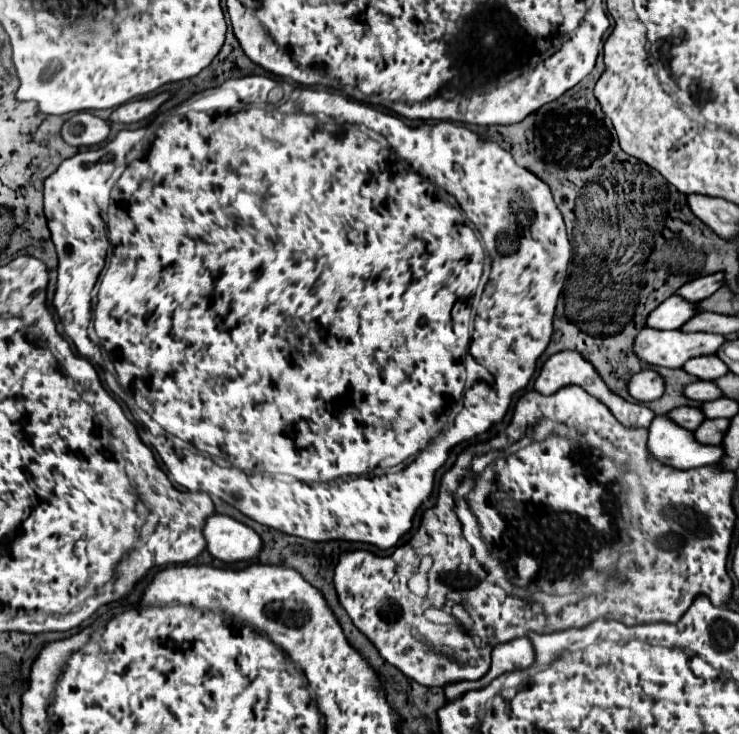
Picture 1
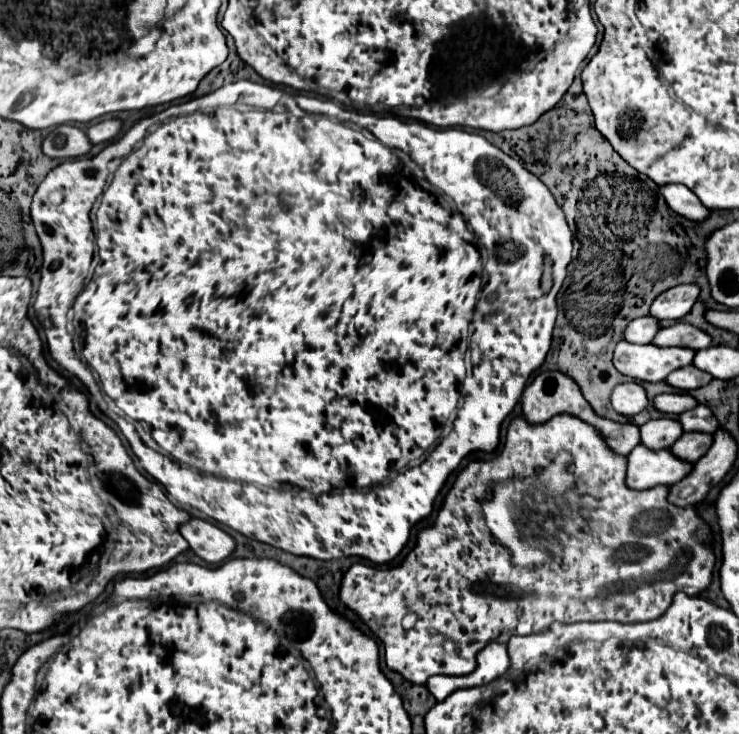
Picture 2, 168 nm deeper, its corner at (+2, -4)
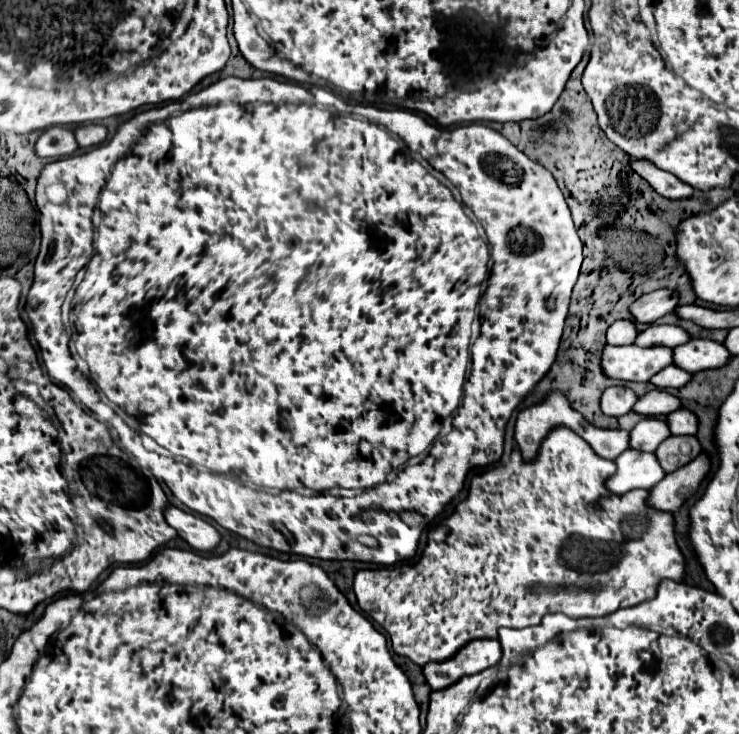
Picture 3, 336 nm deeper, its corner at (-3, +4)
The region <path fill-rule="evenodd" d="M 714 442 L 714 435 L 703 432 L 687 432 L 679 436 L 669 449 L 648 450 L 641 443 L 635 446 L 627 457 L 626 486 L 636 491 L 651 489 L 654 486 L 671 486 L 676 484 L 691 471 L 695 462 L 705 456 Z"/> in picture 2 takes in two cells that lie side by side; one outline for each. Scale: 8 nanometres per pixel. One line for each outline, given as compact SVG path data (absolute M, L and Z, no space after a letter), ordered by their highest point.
M687 432L679 436L668 450L679 460L695 465L695 462L705 456L705 453L711 448L712 442L714 442L712 434Z
M641 443L635 446L627 457L626 486L636 491L651 489L654 486L676 484L693 465L683 462L668 449L648 450Z

